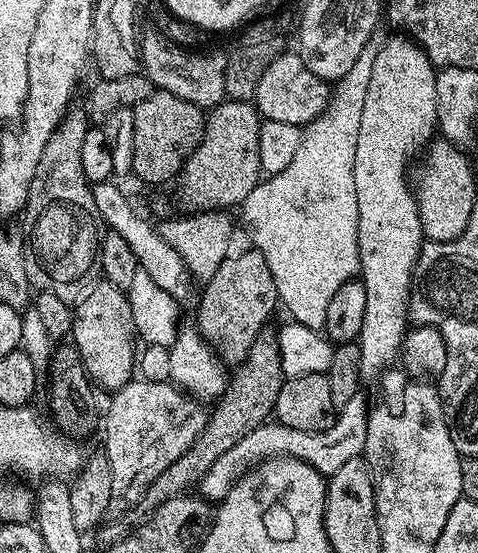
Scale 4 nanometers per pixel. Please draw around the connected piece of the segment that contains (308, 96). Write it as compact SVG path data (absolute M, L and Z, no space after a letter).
M285 50L272 57L261 80L258 81L257 92L253 104L262 119L275 122L287 122L297 127L307 125L317 115L323 114L330 98L330 85L323 78L308 70L304 60L295 50Z

